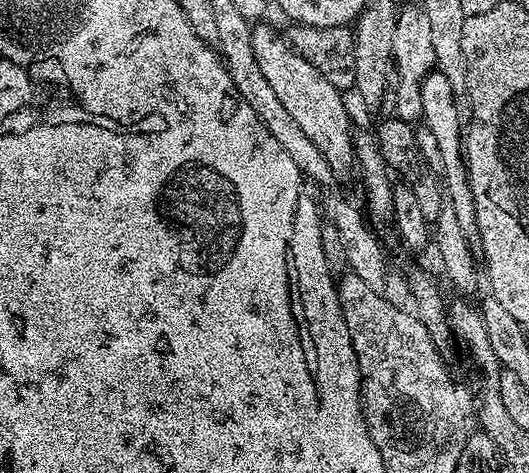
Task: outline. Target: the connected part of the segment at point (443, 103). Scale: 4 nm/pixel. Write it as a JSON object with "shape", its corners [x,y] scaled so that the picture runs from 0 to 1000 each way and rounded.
{"shape":[[[822,146],[805,161],[798,178],[798,233],[802,247],[798,262],[828,296],[828,315],[836,328],[836,393],[843,412],[858,431],[860,455],[866,457],[868,480],[887,507],[902,501],[900,440],[896,436],[896,406],[885,387],[885,345],[877,332],[877,292],[873,290],[873,249],[870,258],[871,218],[858,203],[851,186],[851,169],[834,148]]]}

